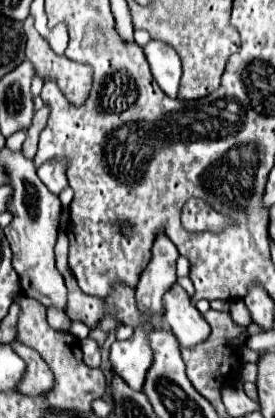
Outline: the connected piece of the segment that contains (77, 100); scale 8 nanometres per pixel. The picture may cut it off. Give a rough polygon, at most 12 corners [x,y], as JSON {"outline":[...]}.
{"outline":[[24,21],[26,59],[55,79],[75,106],[84,104],[93,71],[57,55]]}

